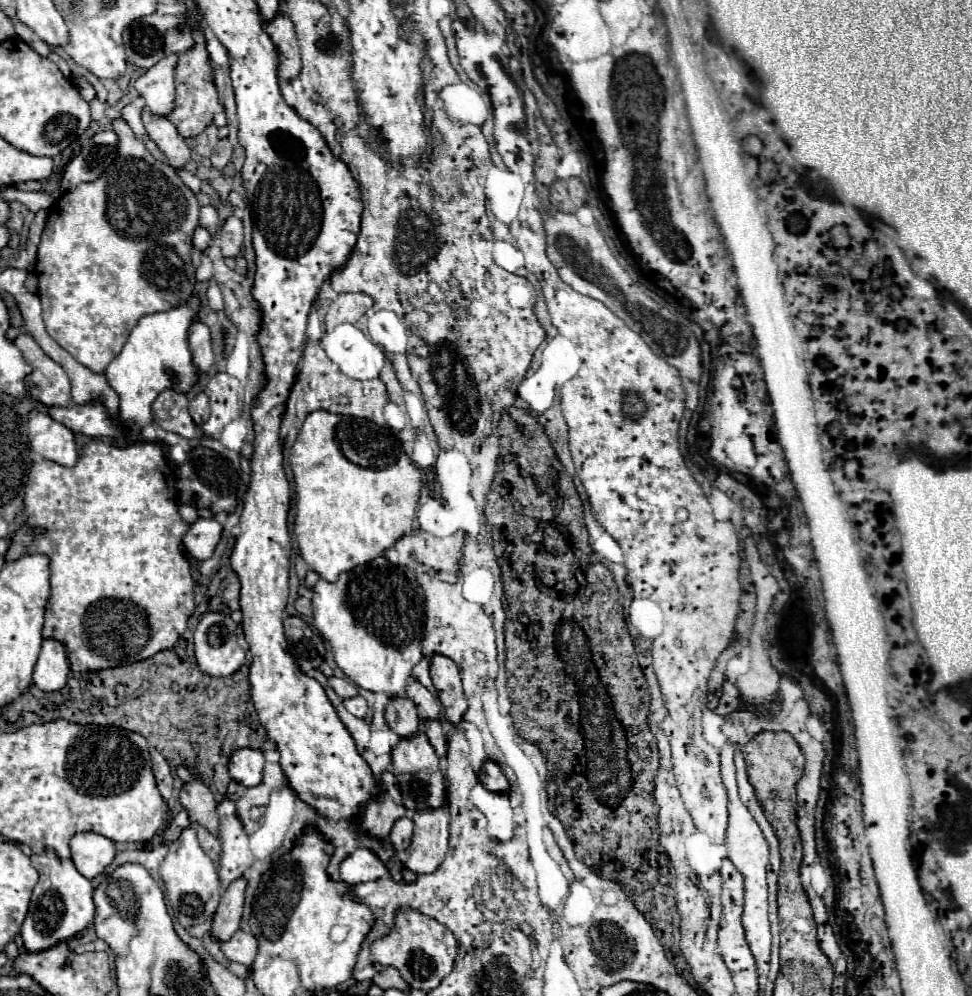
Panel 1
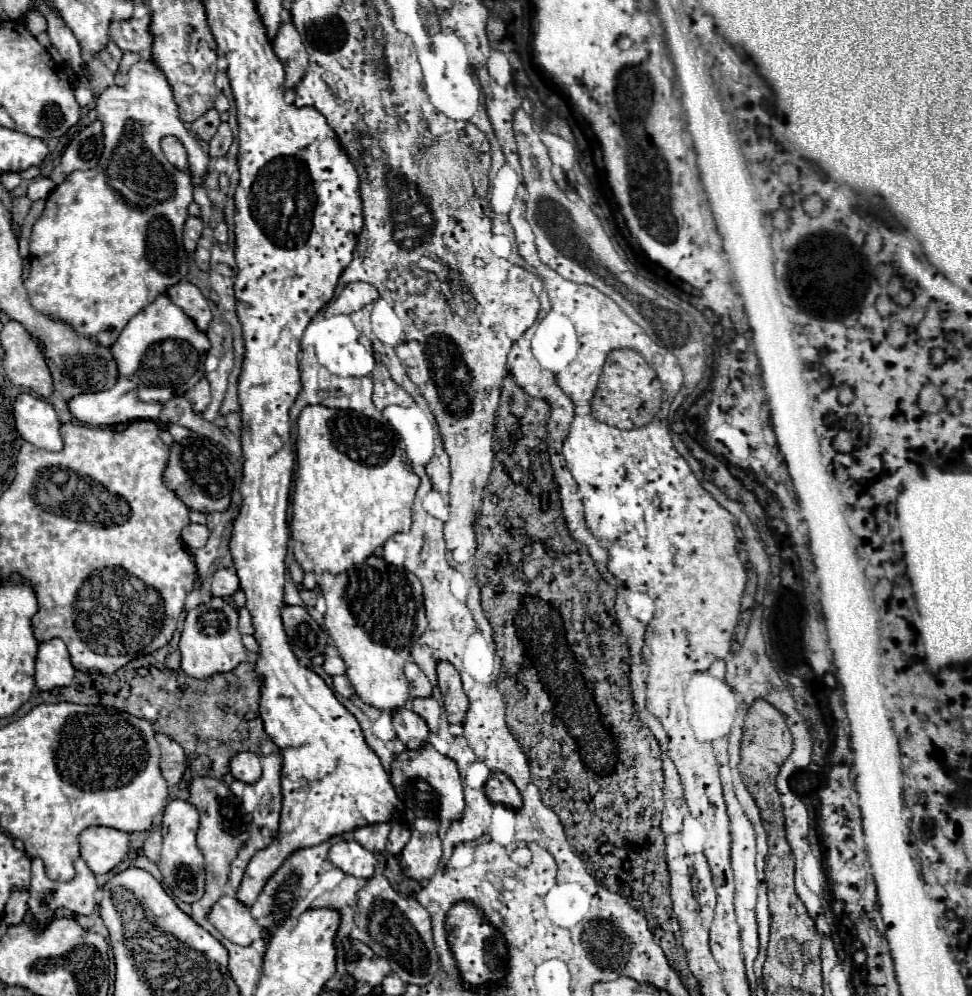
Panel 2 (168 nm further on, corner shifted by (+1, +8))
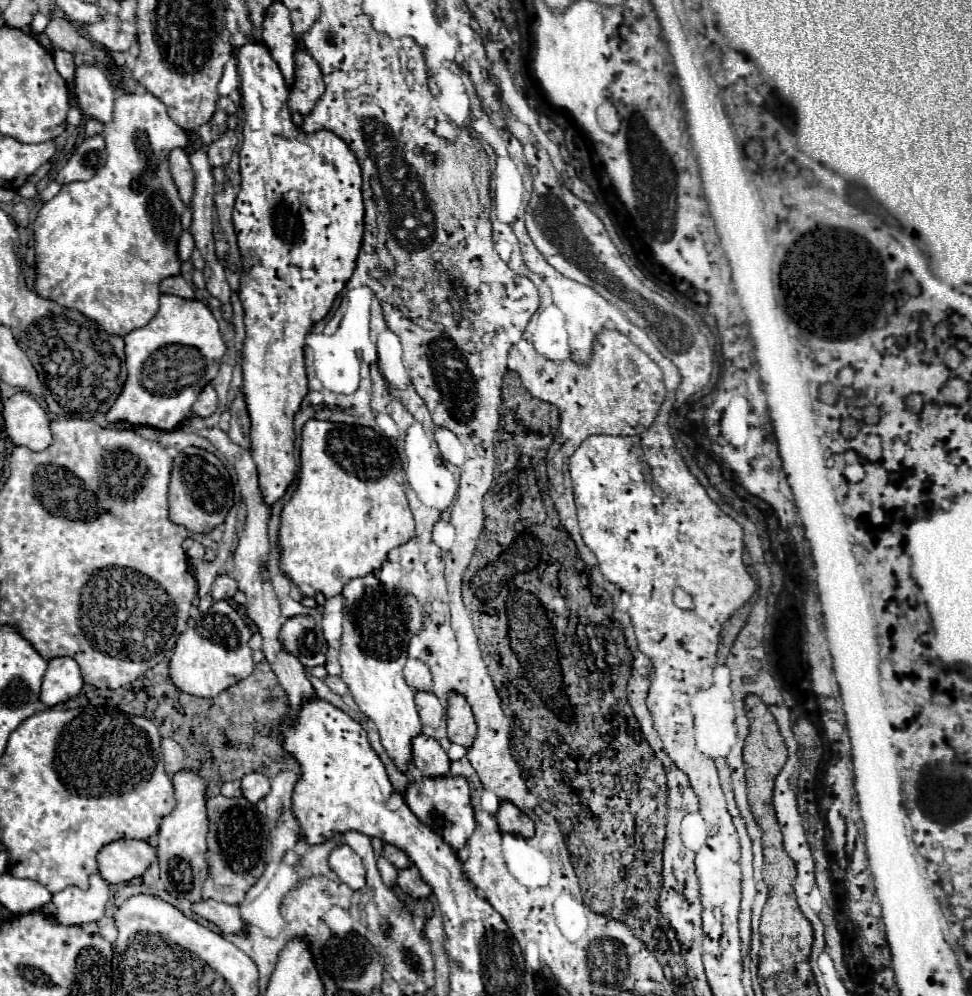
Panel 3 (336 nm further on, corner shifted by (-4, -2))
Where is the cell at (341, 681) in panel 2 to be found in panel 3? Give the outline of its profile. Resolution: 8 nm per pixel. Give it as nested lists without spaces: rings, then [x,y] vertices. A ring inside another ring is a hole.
[[[325,676],[325,684],[335,692],[335,694],[347,694],[347,684],[339,676]]]

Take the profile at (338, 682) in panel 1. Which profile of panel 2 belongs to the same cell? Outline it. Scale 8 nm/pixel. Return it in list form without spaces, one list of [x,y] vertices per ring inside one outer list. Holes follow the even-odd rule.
[[[326,656],[326,662],[322,664],[324,672],[328,676],[338,676],[338,674],[346,674],[346,666],[342,662],[340,656]]]

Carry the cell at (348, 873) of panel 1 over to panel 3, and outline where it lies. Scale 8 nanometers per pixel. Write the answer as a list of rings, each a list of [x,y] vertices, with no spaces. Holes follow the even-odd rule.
[[[347,844],[337,846],[329,854],[329,866],[339,876],[341,882],[345,882],[351,890],[359,890],[365,884],[365,868],[359,858]]]

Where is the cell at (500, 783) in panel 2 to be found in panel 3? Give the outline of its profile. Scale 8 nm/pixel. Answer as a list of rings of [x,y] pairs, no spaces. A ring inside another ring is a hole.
[[[511,802],[501,804],[497,822],[499,822],[501,832],[507,832],[507,834],[515,834],[515,836],[523,836],[523,838],[531,838],[535,834],[533,820],[527,814],[523,814],[519,808],[515,808],[515,804],[511,804]]]

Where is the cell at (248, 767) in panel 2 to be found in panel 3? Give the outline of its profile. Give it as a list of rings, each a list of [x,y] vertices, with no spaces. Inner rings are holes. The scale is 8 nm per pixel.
[[[259,772],[247,774],[241,780],[241,790],[243,790],[243,796],[249,802],[255,804],[255,802],[259,802],[261,798],[265,798],[269,794],[269,778],[265,774],[259,774]]]

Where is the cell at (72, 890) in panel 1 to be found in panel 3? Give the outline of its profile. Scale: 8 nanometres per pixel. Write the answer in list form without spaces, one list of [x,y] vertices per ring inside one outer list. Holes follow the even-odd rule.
[[[91,876],[89,890],[77,886],[67,886],[65,890],[53,894],[53,904],[57,908],[57,920],[65,926],[83,926],[87,922],[97,922],[111,898],[109,884],[101,876]]]

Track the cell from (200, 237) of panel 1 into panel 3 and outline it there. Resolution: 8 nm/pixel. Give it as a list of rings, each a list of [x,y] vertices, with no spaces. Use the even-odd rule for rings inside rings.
[[[185,230],[185,232],[181,232],[181,236],[179,236],[179,242],[177,242],[177,256],[179,256],[179,260],[181,262],[185,262],[185,260],[189,260],[191,258],[191,250],[195,248],[195,244],[193,244],[193,240],[191,240],[191,234]]]

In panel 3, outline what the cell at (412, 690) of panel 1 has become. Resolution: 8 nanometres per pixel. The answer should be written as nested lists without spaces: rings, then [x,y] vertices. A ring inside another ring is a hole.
[[[409,658],[403,668],[405,682],[417,692],[417,690],[431,690],[431,672],[421,660]]]

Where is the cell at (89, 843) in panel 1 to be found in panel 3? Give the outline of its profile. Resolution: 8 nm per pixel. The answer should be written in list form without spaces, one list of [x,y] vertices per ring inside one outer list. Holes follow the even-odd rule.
[[[115,840],[101,848],[97,860],[101,878],[109,884],[121,884],[143,876],[157,860],[157,852],[145,840]]]

